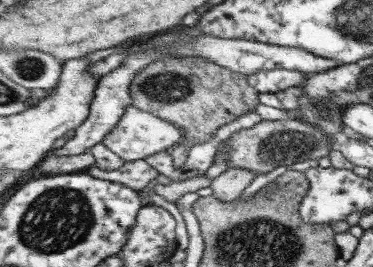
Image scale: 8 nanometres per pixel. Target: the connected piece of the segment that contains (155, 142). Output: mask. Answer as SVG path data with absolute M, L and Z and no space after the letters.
M129 106L121 121L105 136L103 143L125 162L144 160L160 151L170 152L182 141L183 130L174 123L140 110L137 106Z

